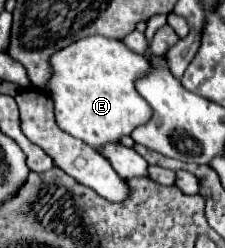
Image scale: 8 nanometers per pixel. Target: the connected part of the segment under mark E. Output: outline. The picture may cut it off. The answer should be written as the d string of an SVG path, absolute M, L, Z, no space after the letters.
M88 36L84 40L78 40L52 56L52 70L54 74L46 86L46 92L56 104L54 114L58 126L74 138L80 138L94 150L100 150L106 144L118 144L122 136L130 136L134 128L146 124L152 118L150 104L136 92L136 80L142 74L148 74L152 70L152 64L144 54L132 52L118 40L110 40L104 36Z

